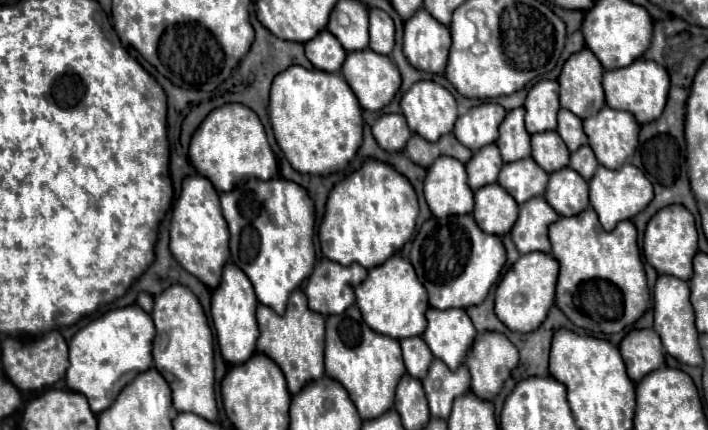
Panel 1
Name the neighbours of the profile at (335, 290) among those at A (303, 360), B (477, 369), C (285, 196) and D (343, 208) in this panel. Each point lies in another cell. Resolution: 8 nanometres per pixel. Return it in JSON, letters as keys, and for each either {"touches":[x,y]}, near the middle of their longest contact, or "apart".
{"A":{"touches":[310,308]},"B":"apart","C":{"touches":[309,274]},"D":{"touches":[347,264]}}

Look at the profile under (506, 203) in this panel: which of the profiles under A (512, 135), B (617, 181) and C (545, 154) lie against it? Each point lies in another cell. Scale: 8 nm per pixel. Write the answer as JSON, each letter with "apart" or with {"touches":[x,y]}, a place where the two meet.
{"A":"apart","B":"apart","C":"apart"}

